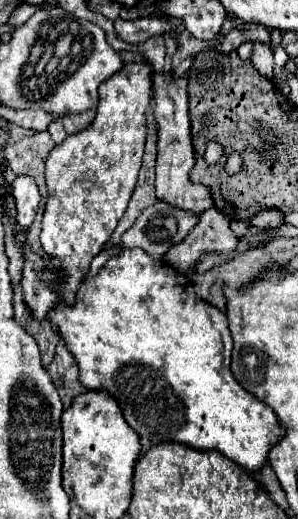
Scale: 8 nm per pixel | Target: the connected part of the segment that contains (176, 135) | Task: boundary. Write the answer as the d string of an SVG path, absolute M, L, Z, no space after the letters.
M162 34L146 40L144 44L134 46L136 50L146 54L146 62L154 72L154 88L156 88L156 104L154 116L160 124L158 130L158 160L156 160L156 198L170 206L178 206L180 210L188 210L200 216L204 210L212 208L214 202L210 198L208 188L200 184L192 184L188 174L194 166L194 148L190 136L190 118L188 118L188 94L186 94L186 78L172 78L170 60L176 52L178 44L170 34Z

